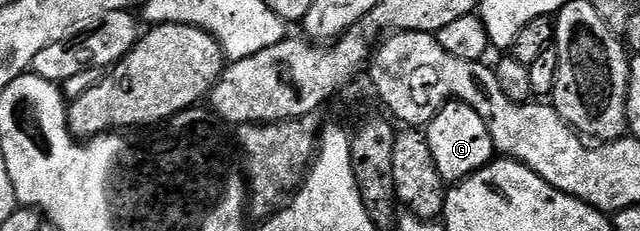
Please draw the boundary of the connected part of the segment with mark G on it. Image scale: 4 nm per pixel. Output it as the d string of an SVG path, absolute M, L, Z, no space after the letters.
M451 101L442 106L434 120L424 131L428 141L428 149L432 149L432 161L436 161L436 169L443 181L457 185L469 175L474 175L494 162L496 152L494 142L488 133L488 125L467 103Z

